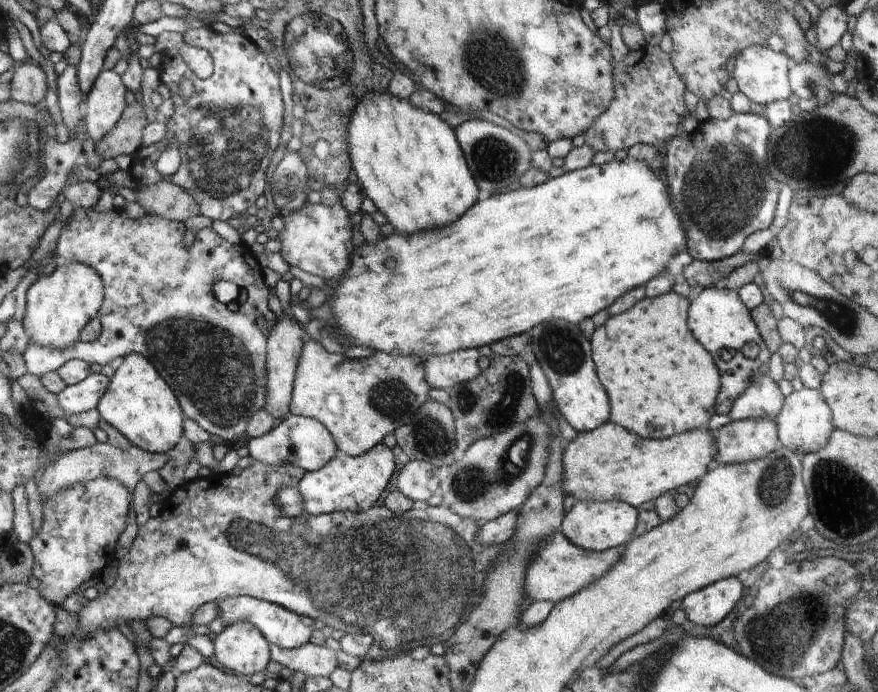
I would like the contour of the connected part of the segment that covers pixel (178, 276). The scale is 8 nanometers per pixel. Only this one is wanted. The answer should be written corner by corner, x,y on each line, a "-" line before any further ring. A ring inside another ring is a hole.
92,207
89,209
76,209
70,217
70,220
67,220
67,223
61,230
55,252
57,253
56,256
59,260
81,262
91,266
94,270
98,271
100,278
103,279
103,294
106,300
103,302
101,311
102,330
100,336
92,342
78,340
74,345
70,345
68,348
64,349
53,346
40,346
36,343
29,342
23,352
23,359
27,372
39,377
47,372
57,371
72,359
82,359
89,365
100,364
100,366
104,366
105,364
110,364
110,362
114,360
122,360
127,354
140,353
155,365
155,369
159,371
162,377
167,381
168,386
171,386
171,389
175,391
184,414
190,420
196,421
203,429
206,429
211,434
214,441
230,443
244,438
251,418
255,416
258,409
264,409
267,404
266,340
269,340
272,327
276,322
276,316
274,316
274,312
270,312
270,308
268,308
270,289
264,284
264,278
262,278
263,267
260,266
257,256
252,253
251,247
243,242
236,243
235,245
226,242
224,238
218,236
218,234
214,232
212,227
206,227
200,230
195,236
194,242
186,247
182,242
185,229
184,223
181,223
180,221
163,219
156,215
145,214
142,218
132,219
124,214
124,209
118,210
118,208
115,207
108,212
101,212
-
221,280
237,284
240,292
242,292
242,298
239,300
239,307
236,310
230,310
225,304
216,300
212,285
-
258,317
262,317
263,319
257,326
255,319

